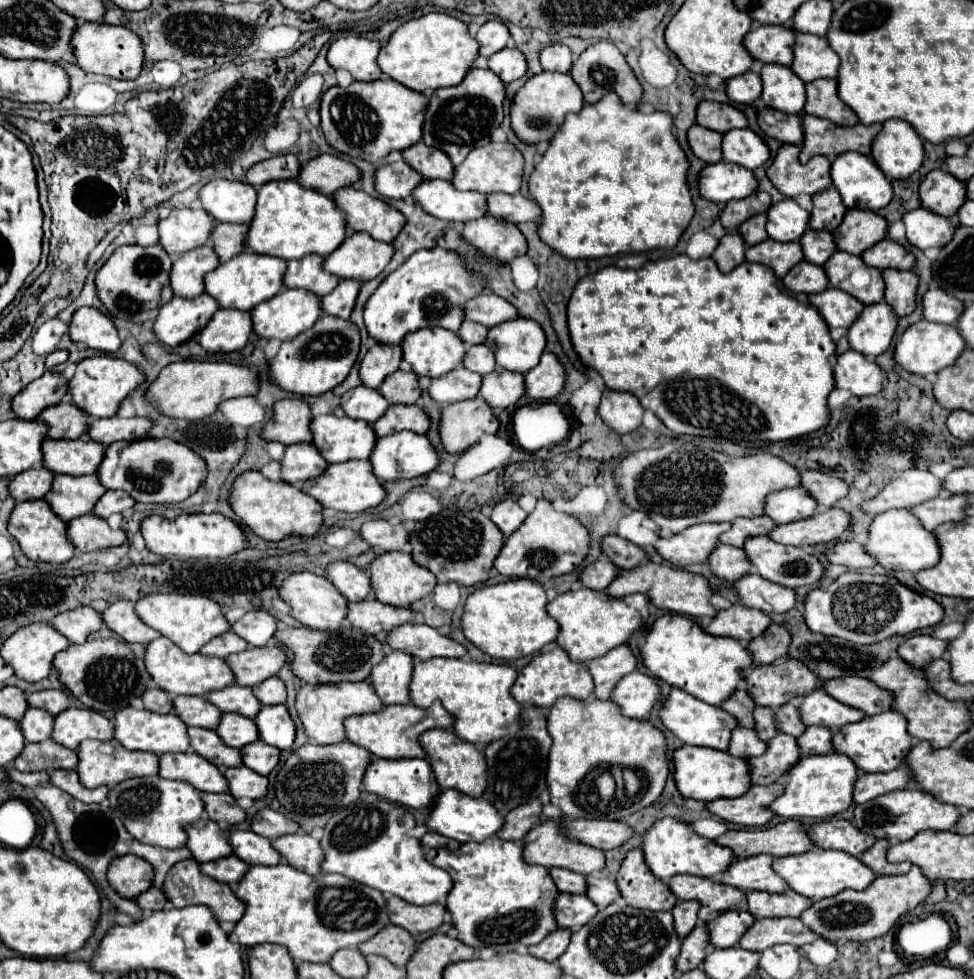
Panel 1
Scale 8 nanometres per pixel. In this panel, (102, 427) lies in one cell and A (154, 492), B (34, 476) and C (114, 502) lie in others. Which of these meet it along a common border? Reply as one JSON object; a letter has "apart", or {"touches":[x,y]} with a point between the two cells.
{"A":{"touches":[127,441]},"B":"apart","C":"apart"}

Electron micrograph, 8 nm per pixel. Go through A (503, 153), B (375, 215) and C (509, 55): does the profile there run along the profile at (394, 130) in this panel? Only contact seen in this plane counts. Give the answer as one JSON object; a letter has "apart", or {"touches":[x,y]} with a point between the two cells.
{"A":"apart","B":"apart","C":"apart"}

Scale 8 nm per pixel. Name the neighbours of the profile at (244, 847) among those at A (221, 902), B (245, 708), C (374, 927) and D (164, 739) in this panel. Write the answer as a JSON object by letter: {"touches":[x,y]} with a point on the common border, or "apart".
{"A":"apart","B":"apart","C":{"touches":[265,865]},"D":"apart"}

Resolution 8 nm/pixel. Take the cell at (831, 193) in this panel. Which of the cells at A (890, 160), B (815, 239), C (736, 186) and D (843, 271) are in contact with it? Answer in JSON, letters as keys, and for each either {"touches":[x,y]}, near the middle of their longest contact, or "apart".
{"A":"apart","B":{"touches":[820,229]},"C":"apart","D":"apart"}

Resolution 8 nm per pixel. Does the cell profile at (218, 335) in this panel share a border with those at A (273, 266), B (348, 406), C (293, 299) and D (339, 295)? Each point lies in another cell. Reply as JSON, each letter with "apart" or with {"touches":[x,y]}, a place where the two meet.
{"A":{"touches":[234,308]},"B":"apart","C":{"touches":[251,321]},"D":"apart"}

